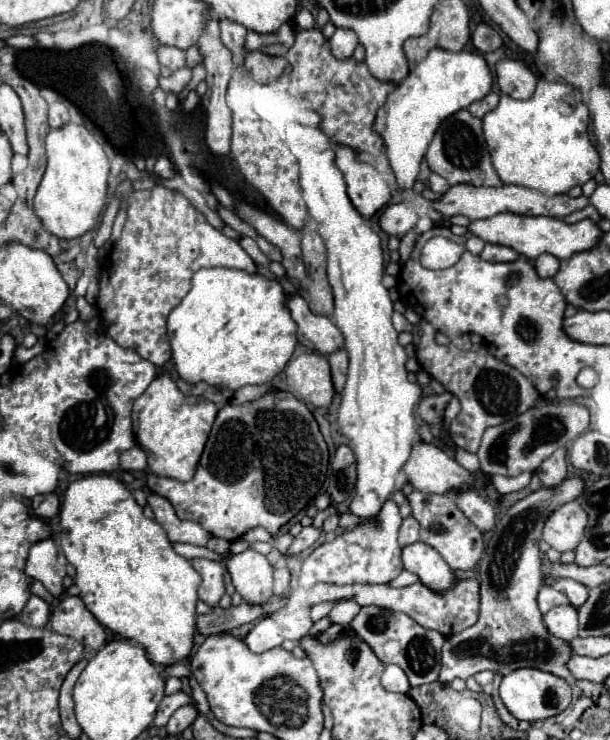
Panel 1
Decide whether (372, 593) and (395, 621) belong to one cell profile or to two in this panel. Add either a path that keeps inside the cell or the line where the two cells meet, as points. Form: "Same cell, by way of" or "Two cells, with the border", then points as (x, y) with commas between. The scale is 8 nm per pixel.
Two cells, with the border (361, 607), (377, 606), (386, 608), (386, 610), (393, 610), (394, 612), (404, 612), (412, 620), (416, 620), (420, 626), (434, 630)

